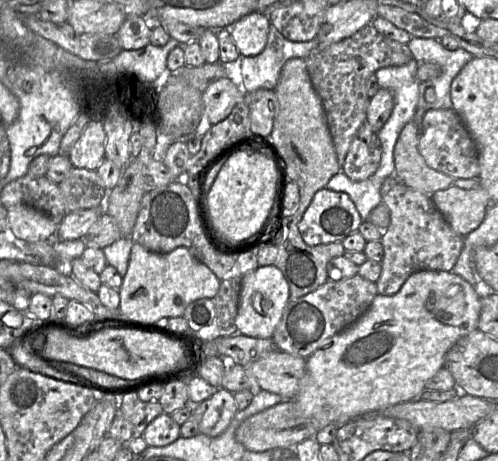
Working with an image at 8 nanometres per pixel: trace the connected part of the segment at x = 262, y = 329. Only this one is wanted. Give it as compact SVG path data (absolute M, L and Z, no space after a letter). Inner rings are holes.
M273 265L258 266L240 277L235 325L238 333L253 338L272 338L289 302L290 290L282 272Z

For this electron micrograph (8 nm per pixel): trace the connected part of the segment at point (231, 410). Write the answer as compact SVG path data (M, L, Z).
M224 388L216 389L209 399L193 407L200 433L209 437L222 434L237 412L234 394Z

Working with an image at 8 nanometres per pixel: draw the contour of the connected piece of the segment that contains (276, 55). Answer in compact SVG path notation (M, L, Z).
M271 24L264 50L256 56L244 56L241 58L243 91L245 93L252 93L260 88L275 90L282 67L286 61L291 58L305 59L313 49L318 47L318 45L319 43L316 38L306 42L290 41Z

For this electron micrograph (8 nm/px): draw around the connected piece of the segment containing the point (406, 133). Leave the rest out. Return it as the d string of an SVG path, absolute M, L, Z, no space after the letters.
M412 119L402 129L394 149L394 175L404 185L426 195L450 187L471 190L479 186L478 178L453 178L430 168L419 153L418 144L418 125Z

